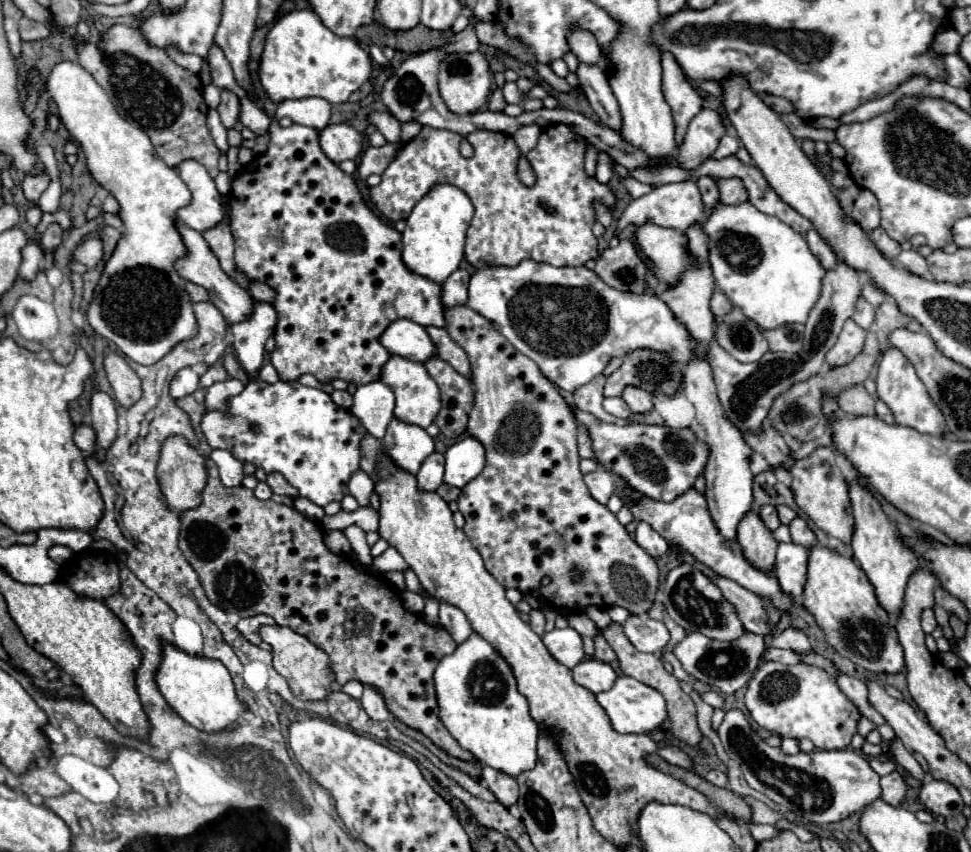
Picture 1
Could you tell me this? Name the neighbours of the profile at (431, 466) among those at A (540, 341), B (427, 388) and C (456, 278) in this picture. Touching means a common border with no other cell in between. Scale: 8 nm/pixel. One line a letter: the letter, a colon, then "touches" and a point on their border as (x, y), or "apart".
A: apart
B: apart
C: apart

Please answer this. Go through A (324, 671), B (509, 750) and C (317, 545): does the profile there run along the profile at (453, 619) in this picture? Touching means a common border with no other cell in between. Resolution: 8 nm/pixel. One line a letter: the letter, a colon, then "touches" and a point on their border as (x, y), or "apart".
A: apart
B: touches (465, 639)
C: touches (448, 633)

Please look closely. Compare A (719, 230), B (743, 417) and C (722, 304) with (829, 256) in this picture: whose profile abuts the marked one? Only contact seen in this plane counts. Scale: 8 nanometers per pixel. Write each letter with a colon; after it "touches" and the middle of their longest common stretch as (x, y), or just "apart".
A: touches (813, 254)
B: touches (833, 265)
C: apart

